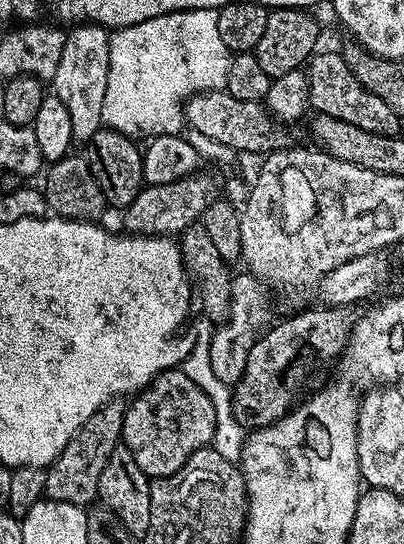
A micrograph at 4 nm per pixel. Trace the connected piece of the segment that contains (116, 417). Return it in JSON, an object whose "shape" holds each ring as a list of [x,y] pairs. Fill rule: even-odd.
{"shape":[[[108,401],[77,430],[73,440],[65,446],[57,462],[45,471],[43,495],[46,499],[73,503],[85,507],[96,500],[100,474],[103,473],[110,457],[118,450],[121,426],[125,420],[126,404]]]}

